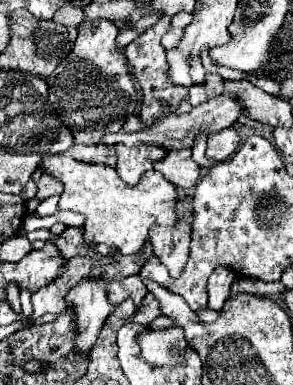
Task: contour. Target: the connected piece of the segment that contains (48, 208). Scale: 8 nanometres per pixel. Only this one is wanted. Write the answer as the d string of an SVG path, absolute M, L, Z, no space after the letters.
M51 196L46 200L43 200L37 207L36 213L40 216L45 216L45 214L54 214L58 209L59 196Z

